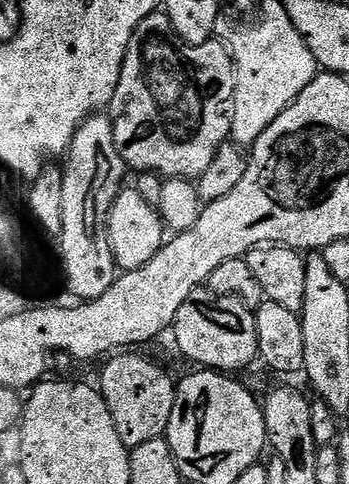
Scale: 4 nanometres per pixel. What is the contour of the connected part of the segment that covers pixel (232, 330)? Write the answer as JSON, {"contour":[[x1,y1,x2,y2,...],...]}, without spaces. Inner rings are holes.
{"contour":[[208,288,193,293,179,308,179,316,171,327,181,354,194,362,194,367,218,372,237,372,258,361,259,336,255,332,255,313,238,298,221,298]]}

